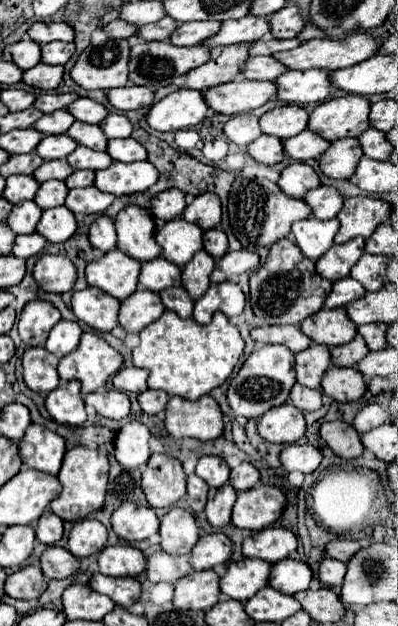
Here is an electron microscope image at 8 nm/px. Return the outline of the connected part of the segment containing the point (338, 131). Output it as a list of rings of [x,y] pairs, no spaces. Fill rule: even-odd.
[[[345,95],[345,97],[325,101],[313,109],[309,117],[309,129],[313,133],[319,133],[327,141],[335,141],[343,137],[359,137],[369,127],[369,119],[367,119],[369,107],[371,103],[361,95]]]

